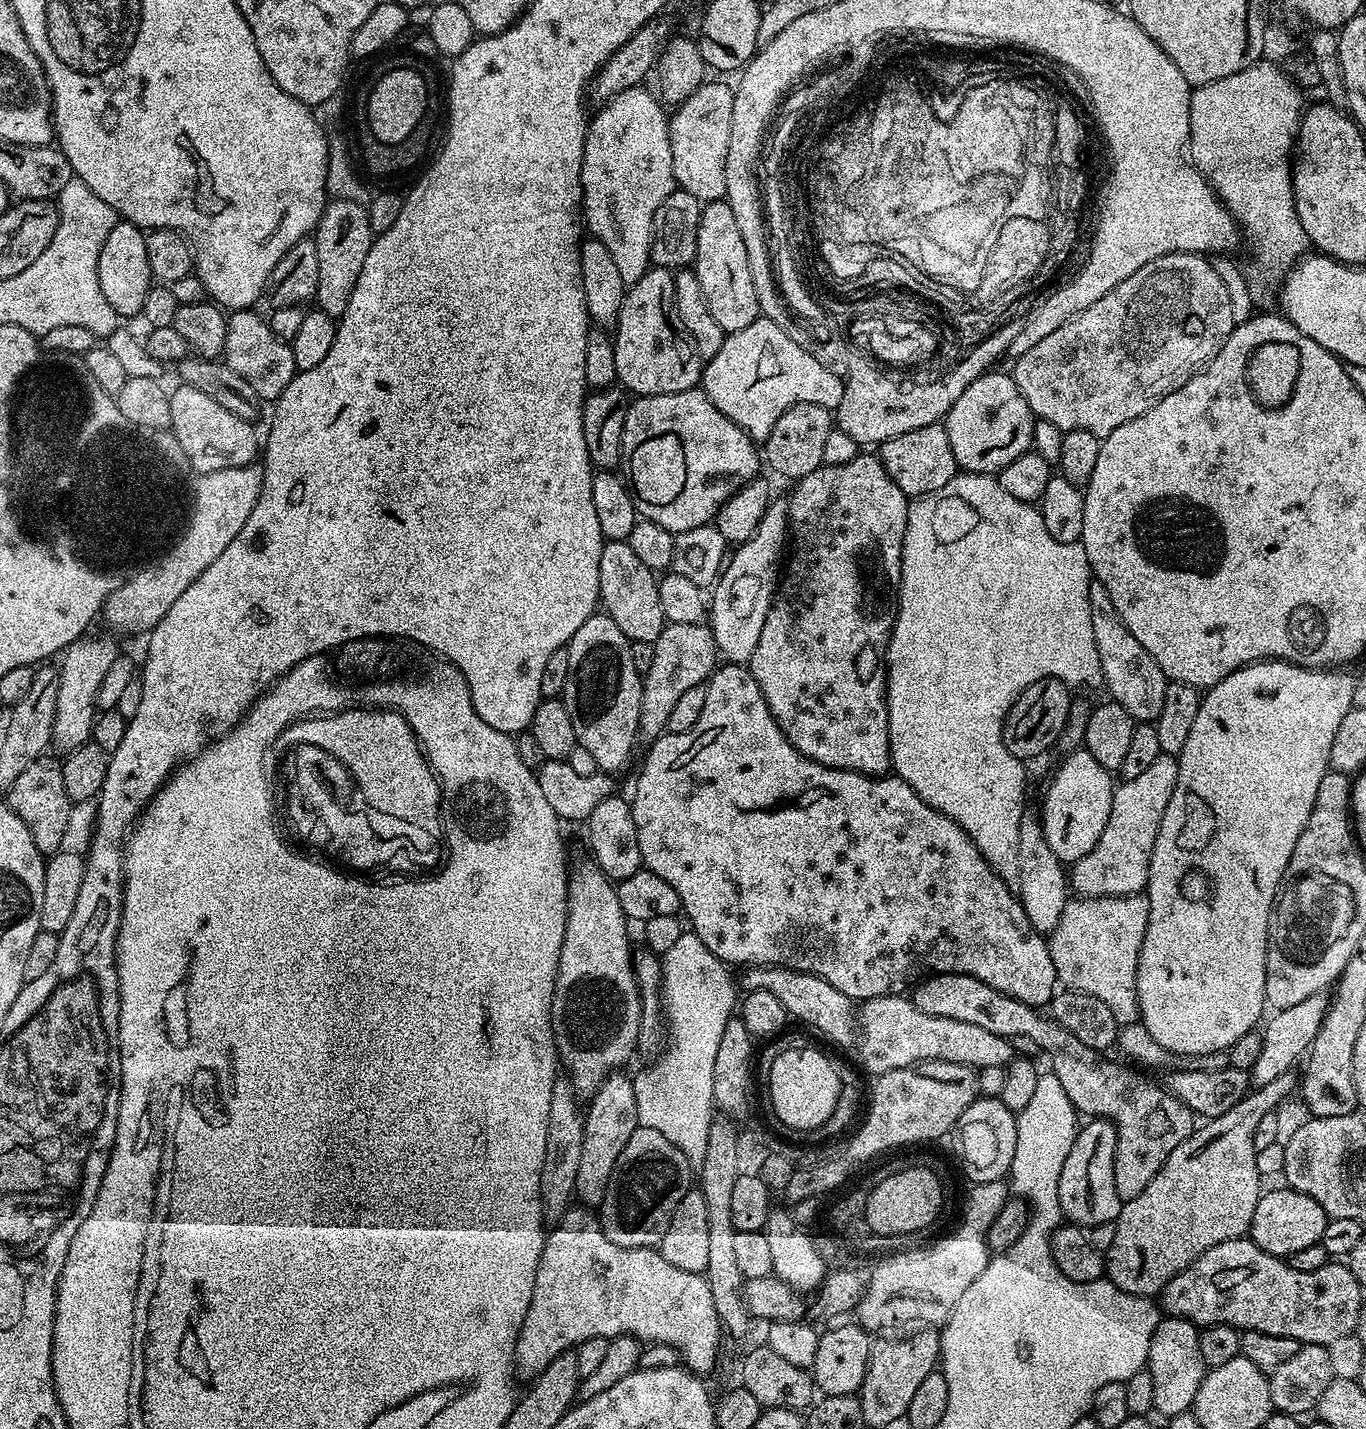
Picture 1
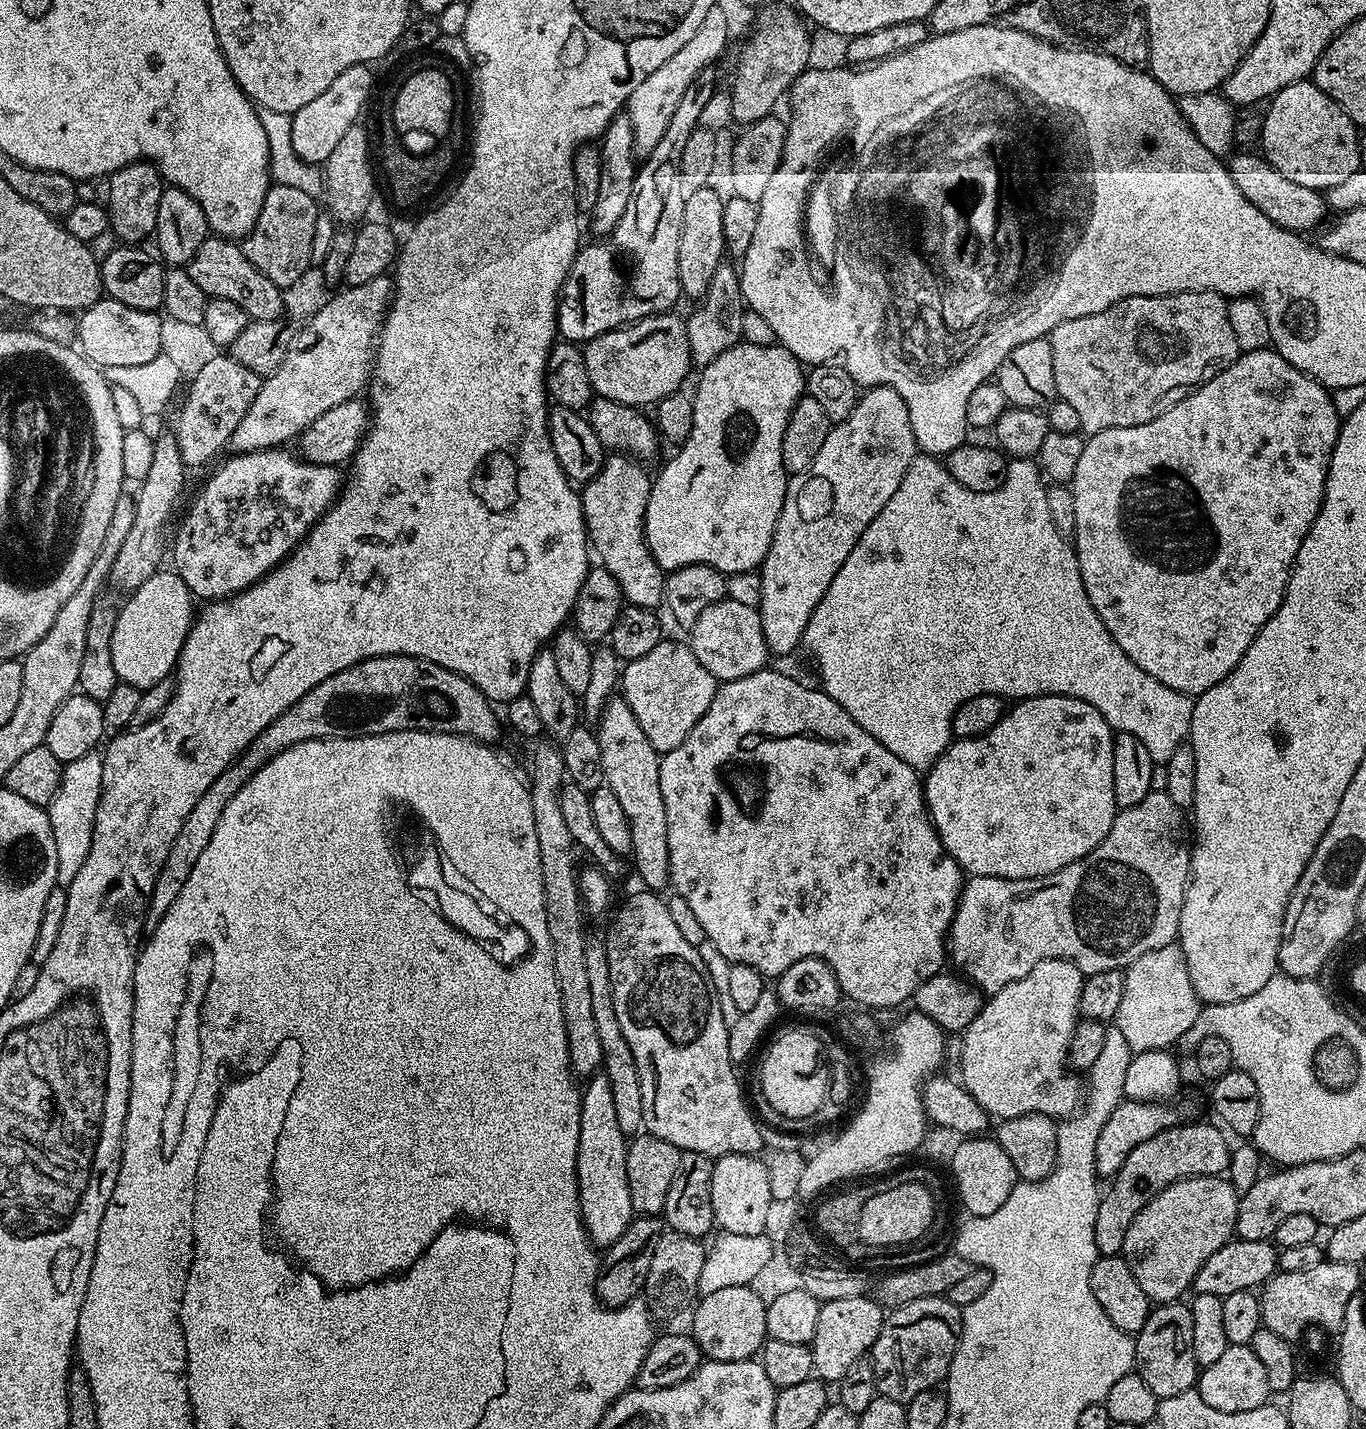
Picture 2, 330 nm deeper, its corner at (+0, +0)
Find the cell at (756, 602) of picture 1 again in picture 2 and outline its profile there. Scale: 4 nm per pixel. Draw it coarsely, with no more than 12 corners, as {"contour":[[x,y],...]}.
{"contour":[[869,387],[789,479],[758,609],[773,657],[808,620],[917,454]]}

